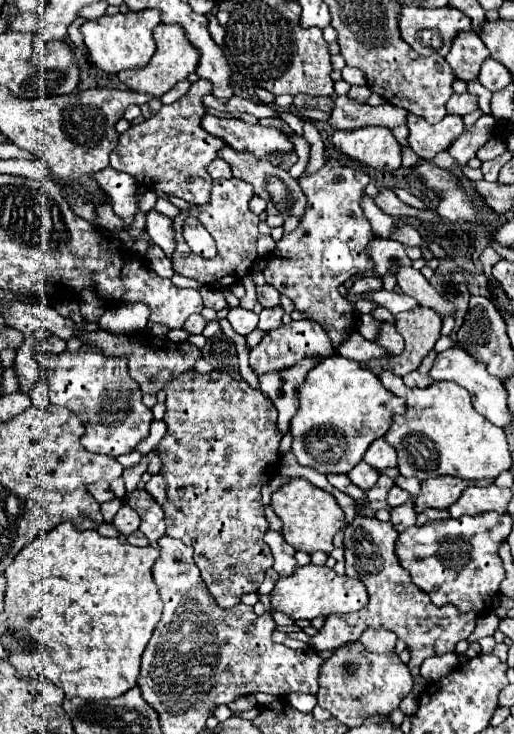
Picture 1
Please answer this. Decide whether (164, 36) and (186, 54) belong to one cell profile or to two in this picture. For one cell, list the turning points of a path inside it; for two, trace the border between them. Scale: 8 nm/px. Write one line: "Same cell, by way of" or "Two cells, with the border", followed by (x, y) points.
Same cell, by way of (179, 39)

